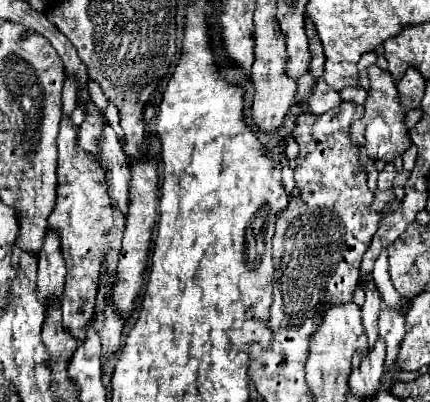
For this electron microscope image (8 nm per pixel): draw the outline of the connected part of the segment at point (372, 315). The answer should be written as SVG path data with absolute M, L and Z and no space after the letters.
M365 287L367 289L367 299L365 299L365 305L361 309L363 313L363 327L365 327L365 333L369 337L369 345L375 345L377 341L377 333L379 333L379 327L377 327L377 321L379 321L379 293L373 293L371 289L375 287Z

